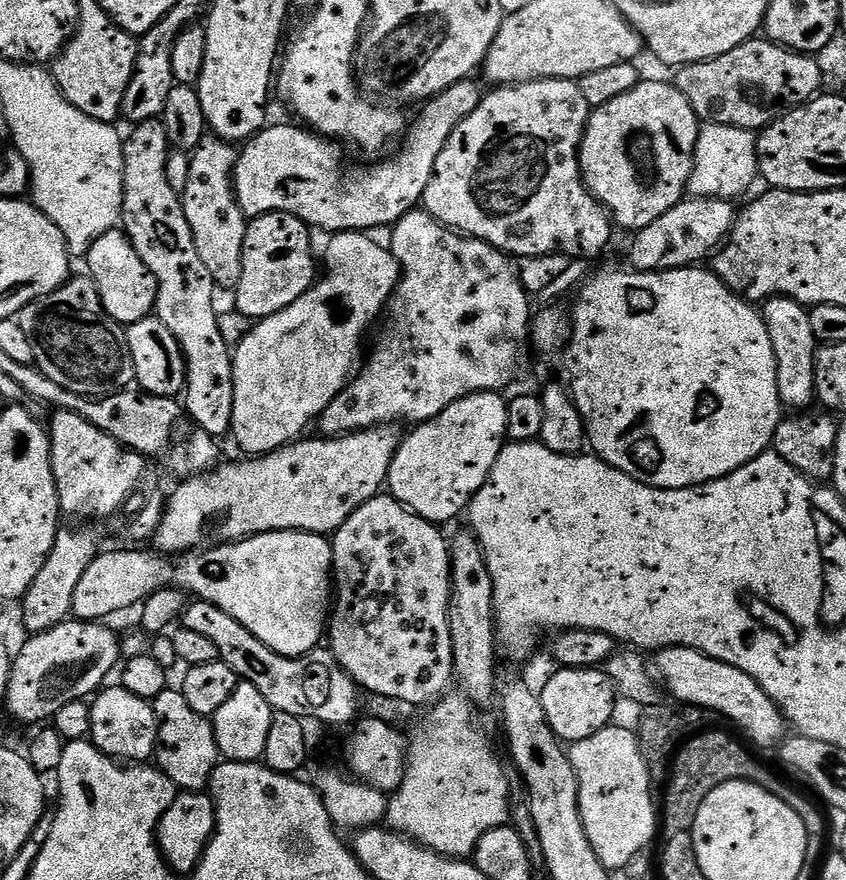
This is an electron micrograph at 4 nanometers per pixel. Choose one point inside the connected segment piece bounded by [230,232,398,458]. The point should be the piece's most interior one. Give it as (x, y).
(290, 366)

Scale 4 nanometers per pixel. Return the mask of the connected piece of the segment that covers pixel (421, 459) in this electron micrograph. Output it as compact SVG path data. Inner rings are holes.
M500 392L470 394L432 420L415 425L394 454L386 481L393 500L424 520L445 526L482 490L508 440L508 400Z

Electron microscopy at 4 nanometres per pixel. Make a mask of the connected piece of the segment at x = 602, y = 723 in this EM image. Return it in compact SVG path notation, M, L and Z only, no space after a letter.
M560 668L553 671L546 686L538 692L548 726L565 745L598 734L598 730L613 723L618 693L607 672L600 668Z

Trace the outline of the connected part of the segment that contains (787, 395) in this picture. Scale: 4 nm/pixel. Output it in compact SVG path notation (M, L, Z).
M774 296L771 300L765 300L762 304L762 315L764 317L764 325L766 330L770 334L770 346L774 346L774 358L776 359L776 369L780 375L780 402L785 409L796 408L792 410L808 410L813 407L811 404L814 404L816 400L816 383L814 382L814 362L816 361L816 350L818 347L818 342L814 338L814 330L810 326L810 311L805 305L800 304L796 300L791 300L789 296Z

